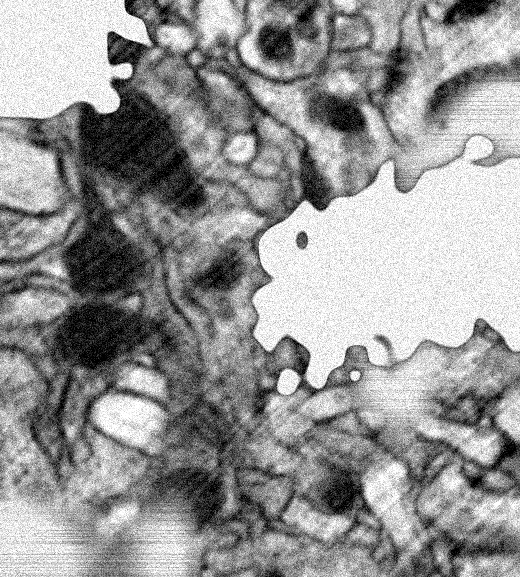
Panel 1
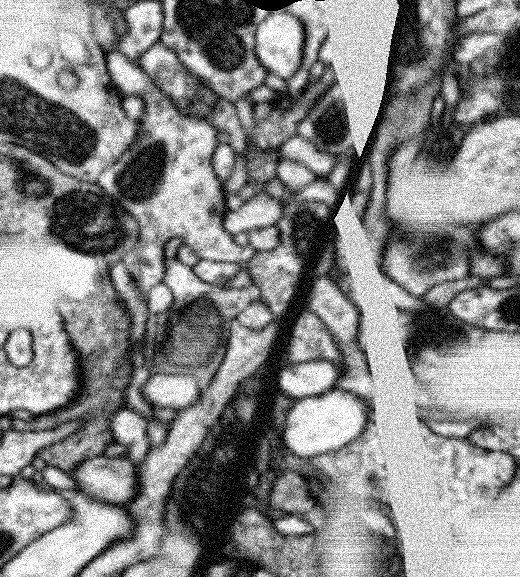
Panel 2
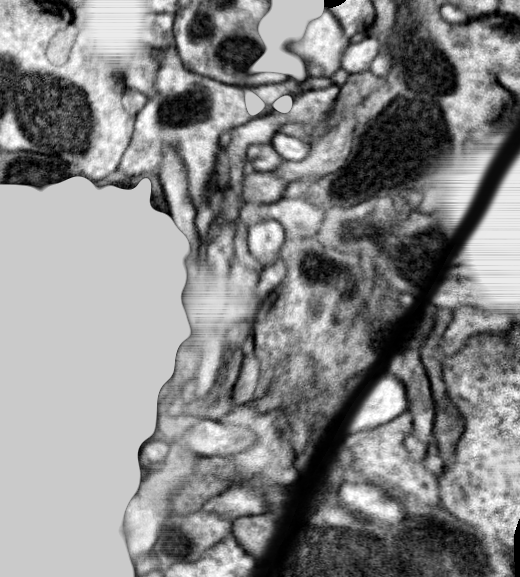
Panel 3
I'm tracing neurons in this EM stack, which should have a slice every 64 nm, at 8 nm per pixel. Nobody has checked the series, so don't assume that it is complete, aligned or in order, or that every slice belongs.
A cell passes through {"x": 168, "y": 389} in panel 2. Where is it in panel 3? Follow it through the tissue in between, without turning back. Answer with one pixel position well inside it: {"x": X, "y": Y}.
{"x": 208, "y": 438}

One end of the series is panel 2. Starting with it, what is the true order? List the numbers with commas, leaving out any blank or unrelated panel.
2, 1, 3

